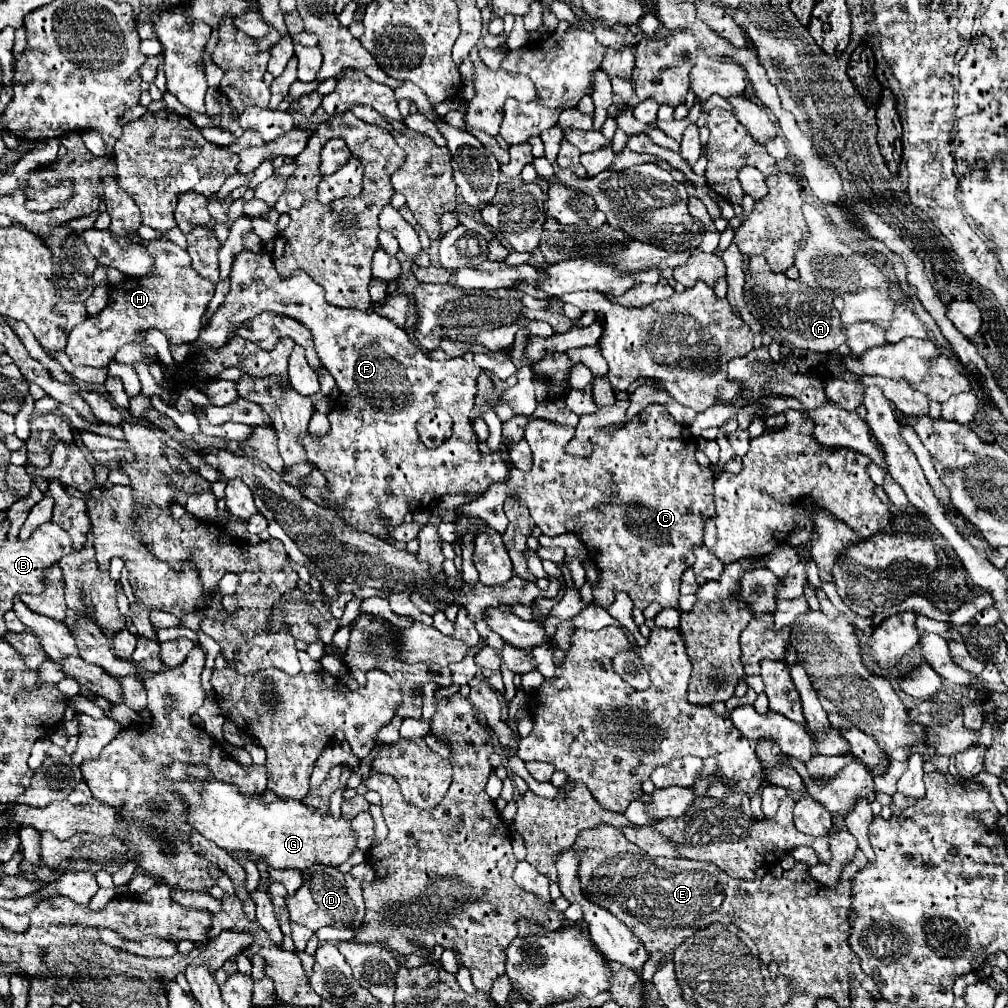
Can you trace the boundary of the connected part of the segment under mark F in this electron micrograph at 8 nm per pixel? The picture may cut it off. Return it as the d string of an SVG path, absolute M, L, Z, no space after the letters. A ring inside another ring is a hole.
M241 251L235 255L231 265L231 291L225 297L225 303L221 309L215 311L215 315L209 321L209 327L203 329L199 341L191 347L187 347L187 353L173 353L173 357L183 363L183 359L199 349L205 347L221 347L221 343L227 343L227 339L233 335L231 327L235 323L243 323L243 319L251 319L251 315L259 315L259 311L275 311L279 315L295 317L303 325L309 327L315 341L315 351L321 357L323 367L335 377L337 387L341 391L341 397L336 399L334 409L328 414L330 422L329 433L323 441L313 441L309 435L303 437L303 445L307 449L307 461L315 463L317 469L325 475L329 483L329 491L323 493L323 497L333 503L341 505L343 511L339 513L349 525L353 525L359 531L379 535L379 513L387 517L393 525L404 522L405 513L413 513L429 508L435 499L441 499L443 495L473 495L481 497L489 485L493 483L507 483L509 479L509 467L507 461L503 461L501 453L481 453L479 451L479 439L469 423L469 413L473 409L473 397L477 393L477 377L481 373L481 367L475 363L467 363L463 357L453 357L445 361L437 361L427 357L425 351L421 351L415 341L405 333L405 329L397 327L391 319L381 317L373 311L359 311L359 309L341 309L333 307L325 301L325 291L319 283L315 283L311 277L307 277L301 269L297 269L291 277L281 277L275 271L273 259L267 251ZM441 387L459 387L459 421L453 419L453 435L451 439L443 441L439 447L429 449L423 447L423 443L417 437L417 421L423 413L435 409L435 407L453 407L451 399L445 399L445 391Z

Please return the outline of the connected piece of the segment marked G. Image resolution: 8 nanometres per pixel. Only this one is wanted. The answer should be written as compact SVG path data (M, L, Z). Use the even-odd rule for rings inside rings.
M173 763L163 773L175 783L175 791L183 795L187 807L191 807L191 825L195 825L203 837L229 853L249 851L253 853L255 861L265 857L273 869L307 869L315 863L339 867L349 859L357 845L351 819L345 819L343 815L333 817L329 811L309 809L305 803L295 799L273 801L269 805L263 805L261 799L245 799L237 787L215 781L205 767L185 767L183 763ZM189 775L203 781L203 793L197 793L187 783Z

